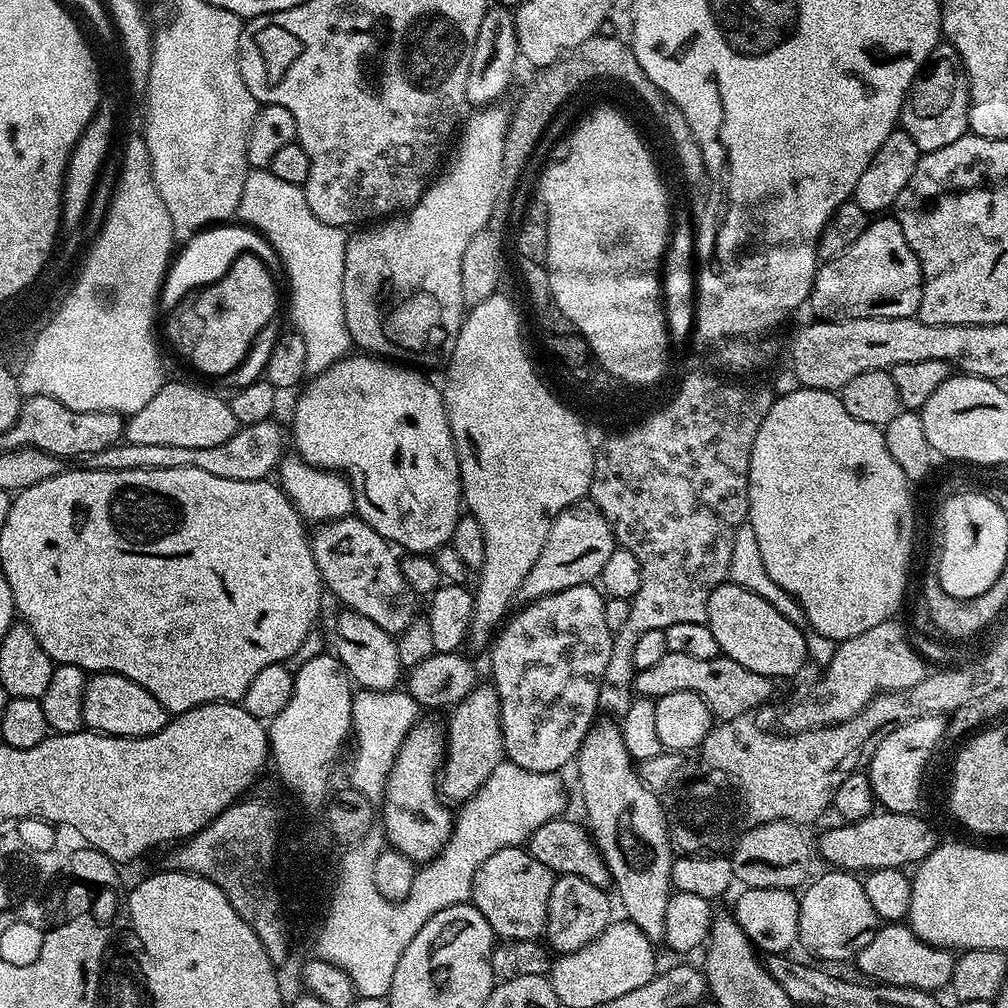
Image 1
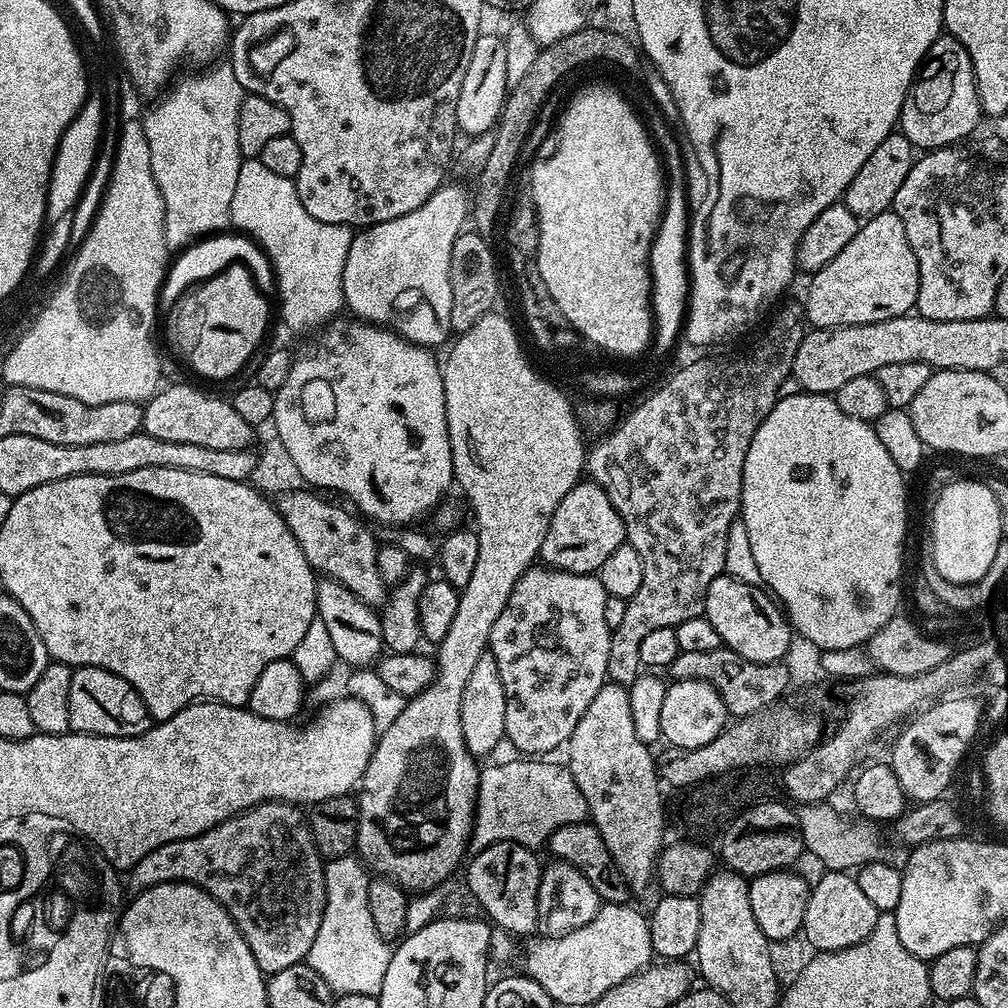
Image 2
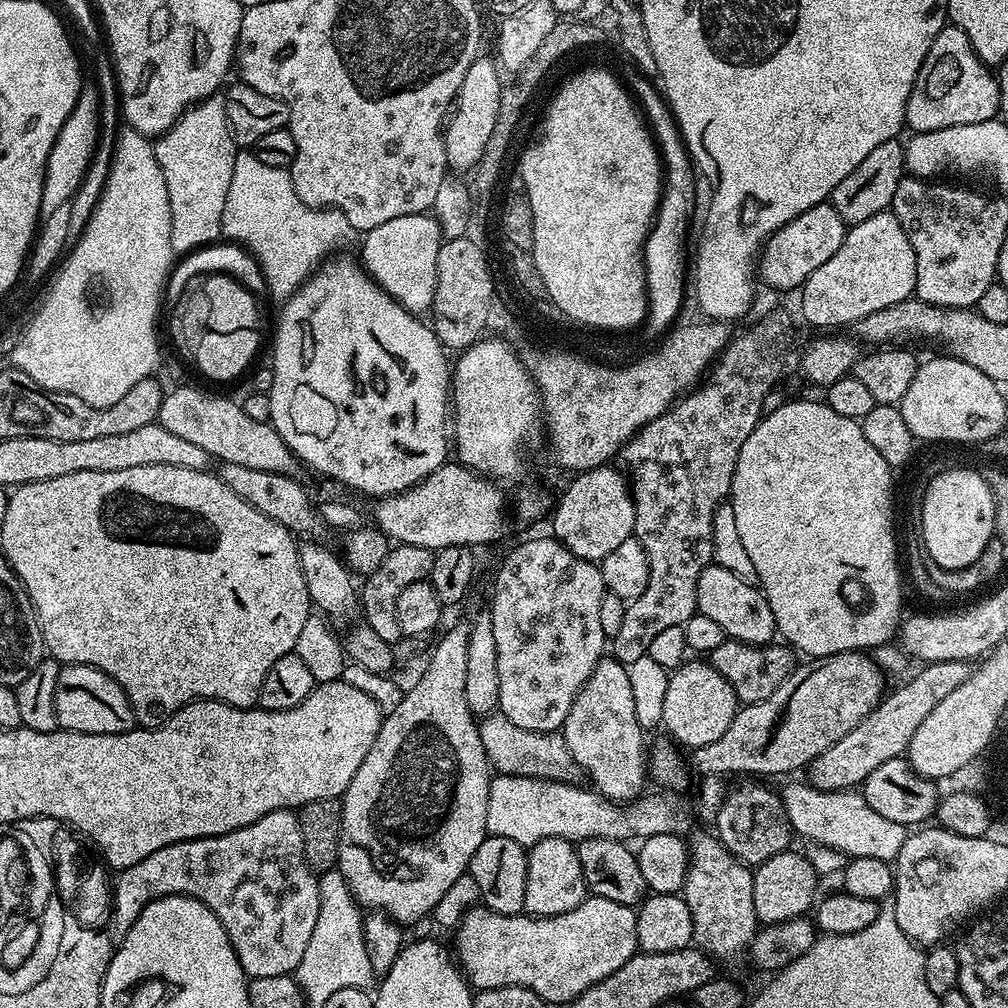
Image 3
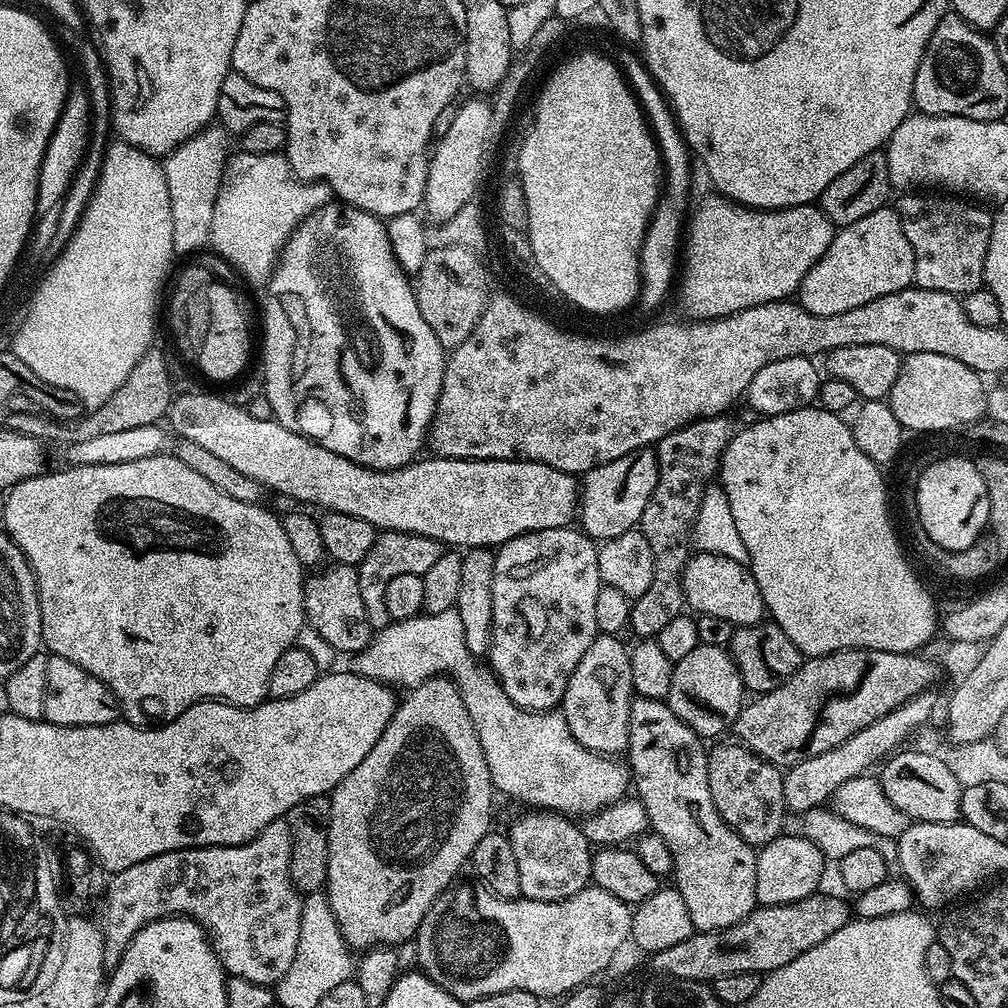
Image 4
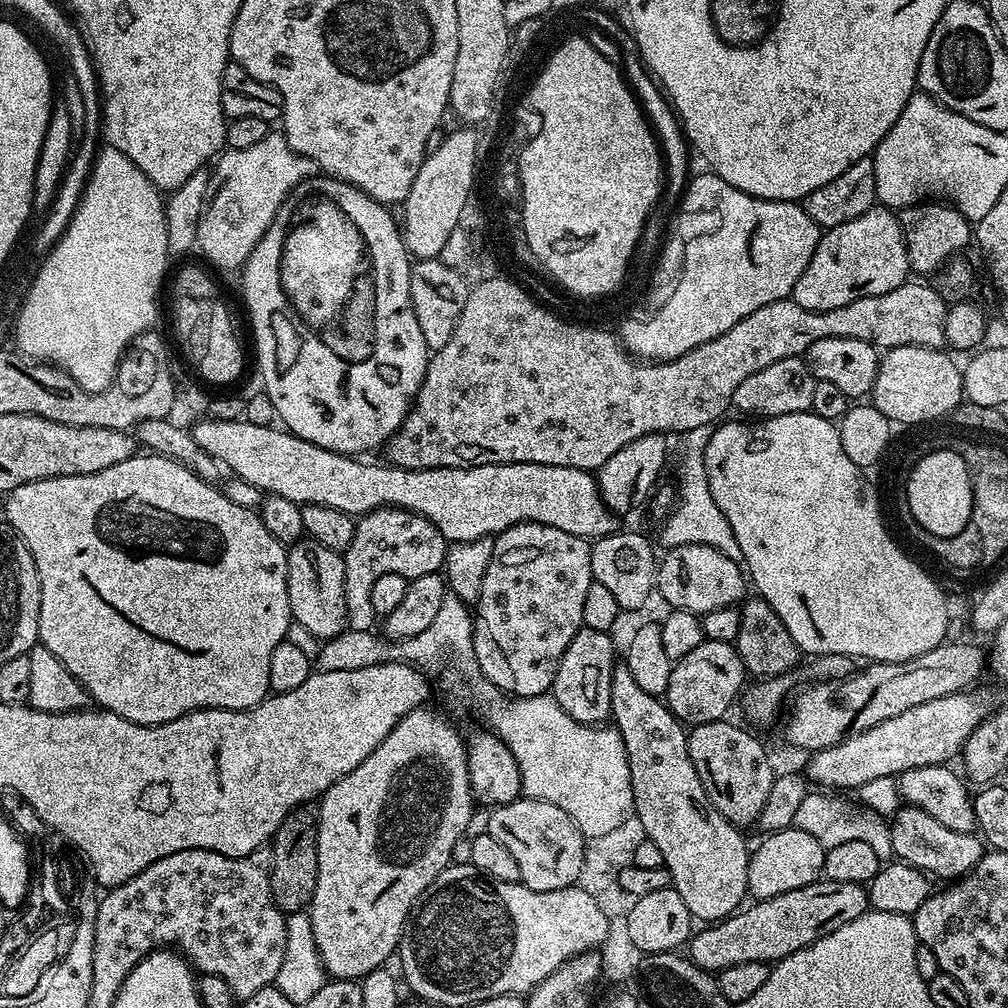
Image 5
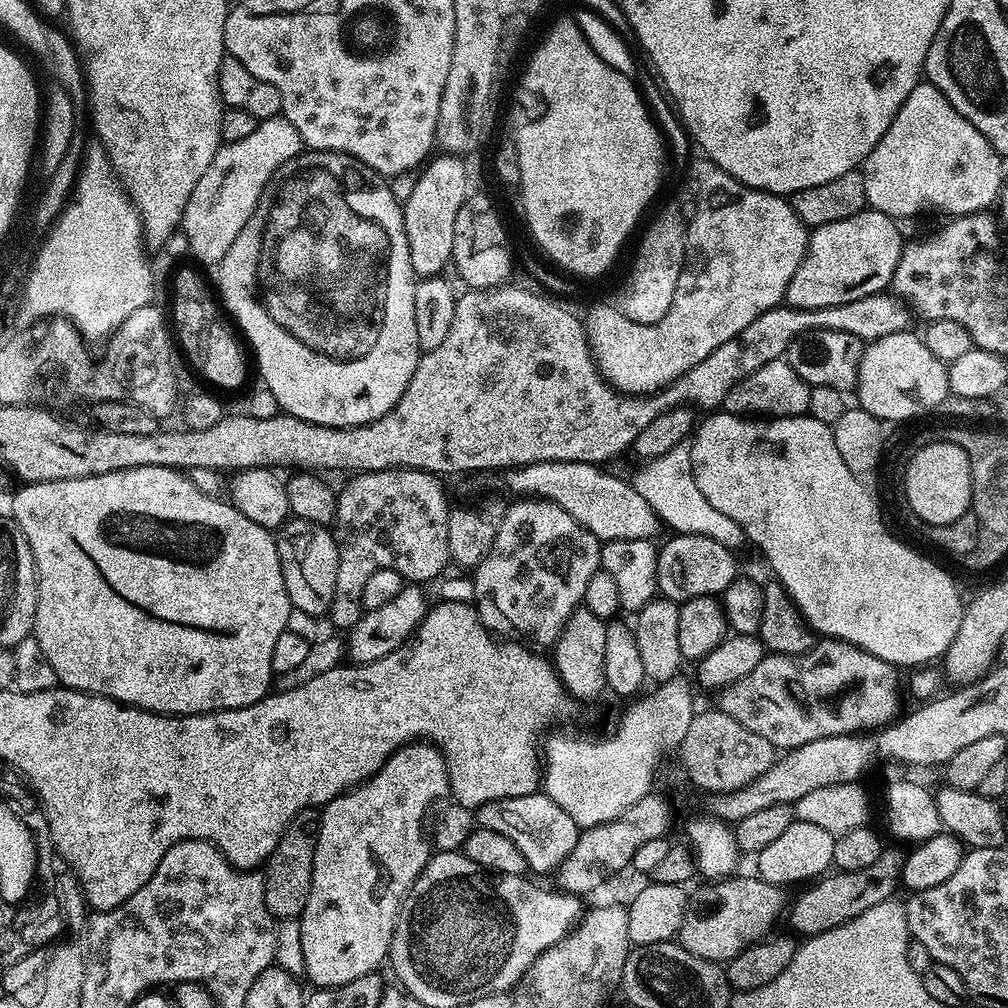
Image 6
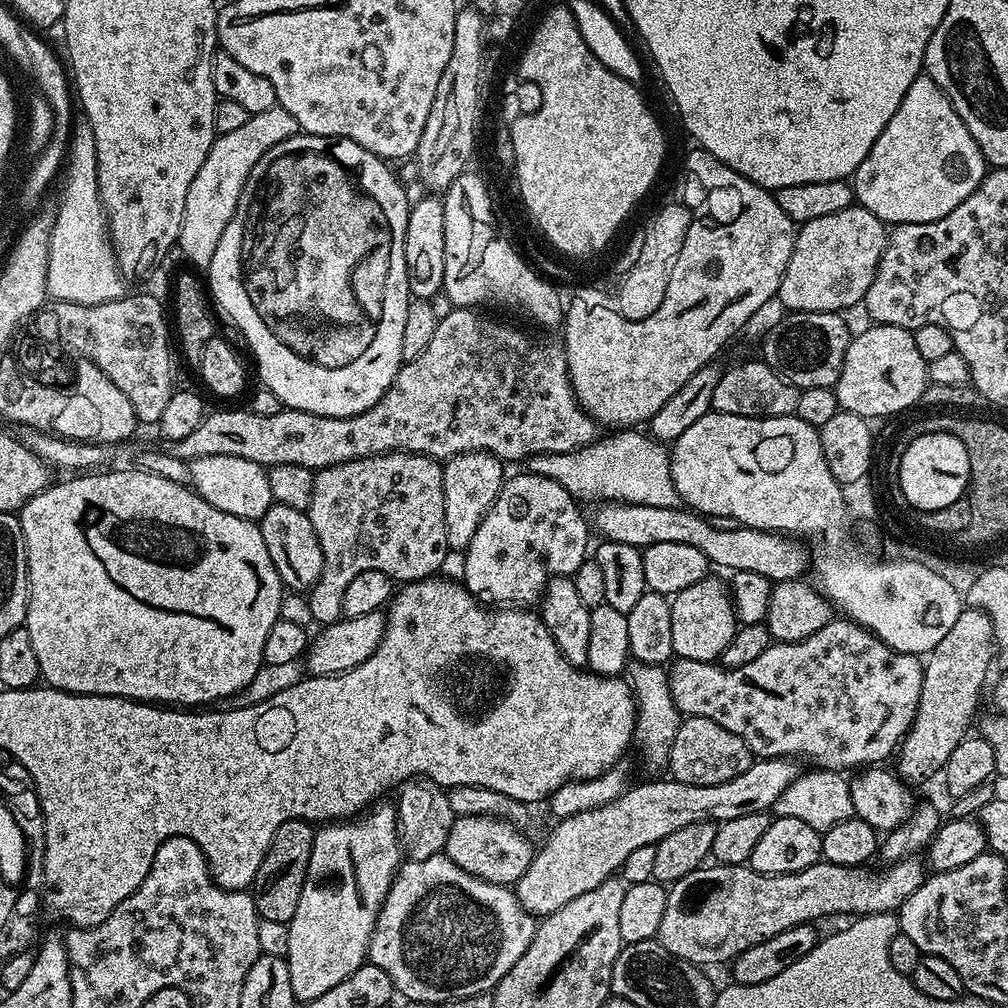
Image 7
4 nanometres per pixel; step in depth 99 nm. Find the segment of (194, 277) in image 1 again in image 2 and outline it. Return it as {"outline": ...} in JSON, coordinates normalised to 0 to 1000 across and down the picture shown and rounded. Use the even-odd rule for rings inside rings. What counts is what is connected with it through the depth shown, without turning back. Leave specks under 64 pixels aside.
{"outline":[[[226,230],[200,236],[182,247],[176,254],[178,254],[176,258],[174,255],[170,264],[166,267],[163,281],[160,283],[159,296],[156,299],[156,305],[160,311],[168,311],[188,285],[214,274],[231,261],[240,261],[250,271],[250,278],[258,289],[270,290],[274,287],[274,273],[266,254],[252,238],[240,232]]]}

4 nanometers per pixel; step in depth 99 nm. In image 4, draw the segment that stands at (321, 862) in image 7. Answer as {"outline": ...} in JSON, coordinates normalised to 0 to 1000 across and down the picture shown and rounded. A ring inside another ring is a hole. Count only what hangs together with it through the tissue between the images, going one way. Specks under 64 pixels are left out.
{"outline":[[[441,670],[428,671],[402,690],[367,748],[327,787],[323,884],[341,934],[350,942],[406,936],[427,899],[462,861],[470,839],[489,820],[486,764],[452,678]]]}

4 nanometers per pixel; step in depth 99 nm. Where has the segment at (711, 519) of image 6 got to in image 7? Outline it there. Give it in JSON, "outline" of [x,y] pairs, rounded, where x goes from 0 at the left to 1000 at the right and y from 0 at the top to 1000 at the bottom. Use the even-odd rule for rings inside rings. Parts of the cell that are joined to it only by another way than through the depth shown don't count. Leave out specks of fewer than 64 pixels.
{"outline":[[[611,427],[608,428],[601,437],[599,435],[594,436],[590,440],[582,440],[579,444],[574,444],[568,448],[563,448],[562,450],[538,450],[537,452],[526,452],[522,457],[523,467],[534,470],[535,472],[541,472],[546,474],[550,478],[554,478],[559,482],[566,492],[571,493],[572,497],[580,498],[579,496],[591,496],[590,498],[610,498],[613,500],[632,500],[633,502],[661,502],[662,504],[676,503],[677,497],[673,486],[669,482],[667,477],[667,461],[665,459],[665,448],[662,443],[656,438],[648,435],[646,432],[640,431],[635,427]]]}

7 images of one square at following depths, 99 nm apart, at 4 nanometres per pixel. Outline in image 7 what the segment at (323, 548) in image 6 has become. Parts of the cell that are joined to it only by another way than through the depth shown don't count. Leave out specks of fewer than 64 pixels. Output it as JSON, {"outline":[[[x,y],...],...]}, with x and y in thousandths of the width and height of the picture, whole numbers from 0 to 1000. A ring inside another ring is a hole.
{"outline":[[[272,498],[264,510],[260,510],[256,523],[260,538],[264,538],[264,547],[268,549],[268,558],[272,558],[272,565],[276,565],[278,577],[283,584],[299,589],[309,585],[319,569],[321,555],[319,542],[315,542],[315,530],[312,530],[312,522],[305,508]]]}

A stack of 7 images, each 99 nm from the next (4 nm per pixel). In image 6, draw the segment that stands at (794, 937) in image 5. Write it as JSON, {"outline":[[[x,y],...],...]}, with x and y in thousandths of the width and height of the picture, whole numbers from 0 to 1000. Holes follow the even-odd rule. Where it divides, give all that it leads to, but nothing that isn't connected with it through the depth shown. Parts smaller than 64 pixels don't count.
{"outline":[[[878,840],[873,846],[871,855],[867,855],[867,859],[859,859],[859,863],[854,865],[834,865],[829,863],[816,871],[811,872],[809,875],[803,876],[797,882],[799,885],[787,897],[785,894],[784,904],[781,909],[783,908],[782,913],[786,916],[787,923],[795,925],[795,930],[798,931],[811,929],[827,919],[835,919],[839,915],[843,915],[843,911],[851,911],[851,907],[859,907],[859,903],[863,903],[863,899],[871,899],[877,893],[882,892],[886,888],[887,879],[890,880],[890,873],[897,858],[897,850],[898,846],[896,844],[892,845],[889,841]]]}

